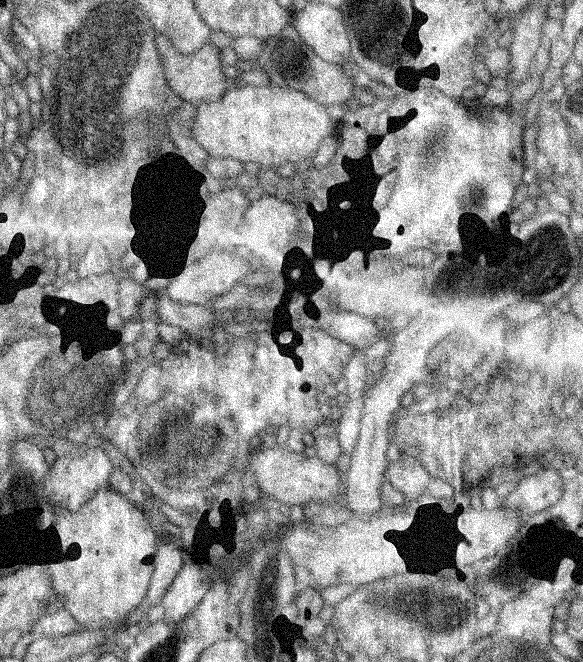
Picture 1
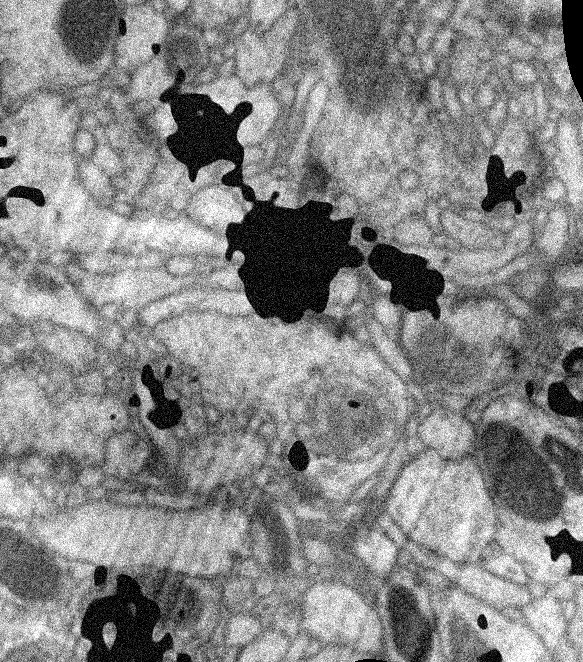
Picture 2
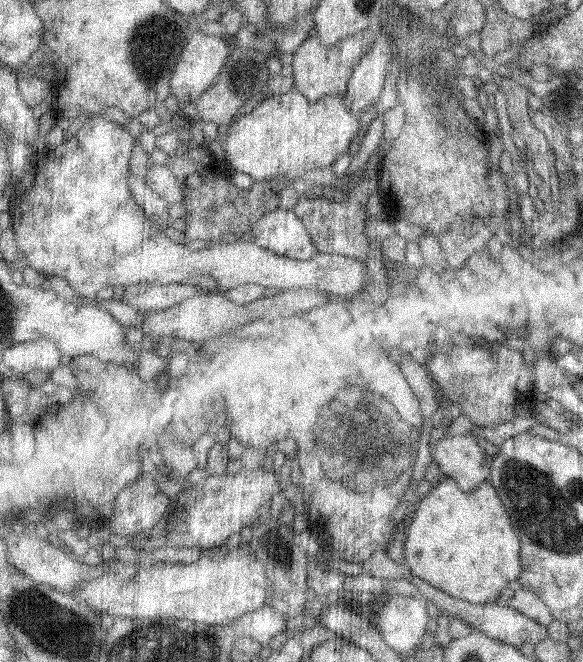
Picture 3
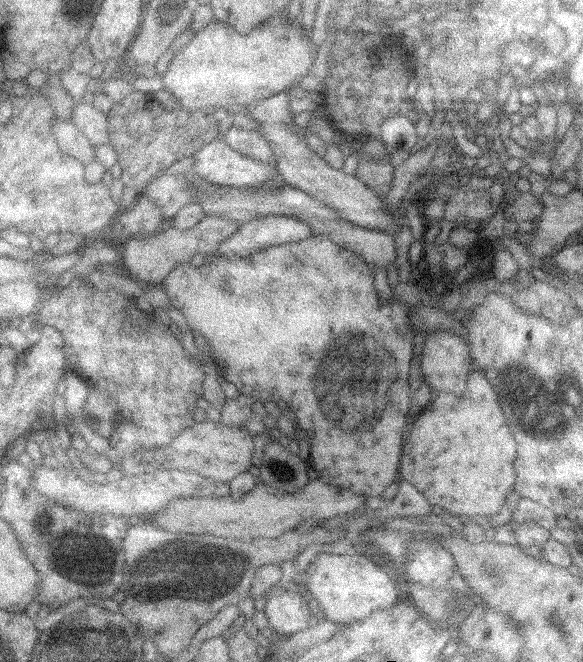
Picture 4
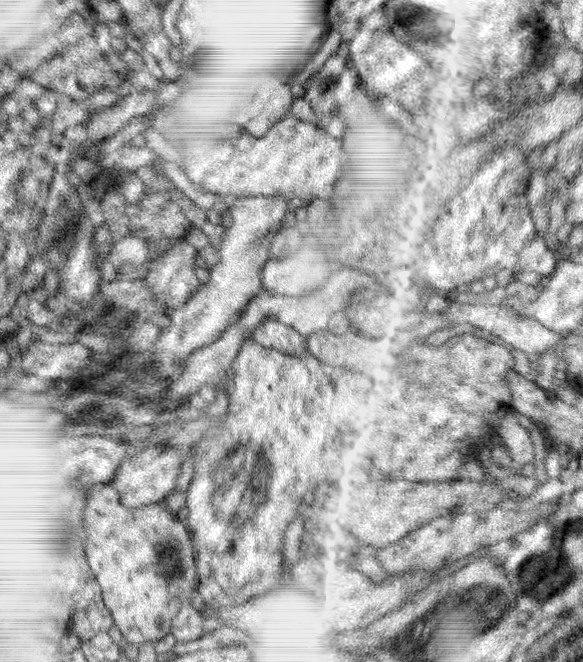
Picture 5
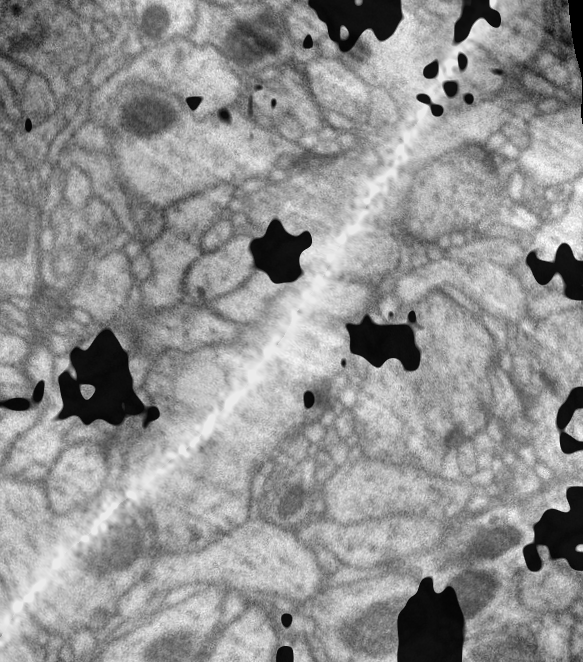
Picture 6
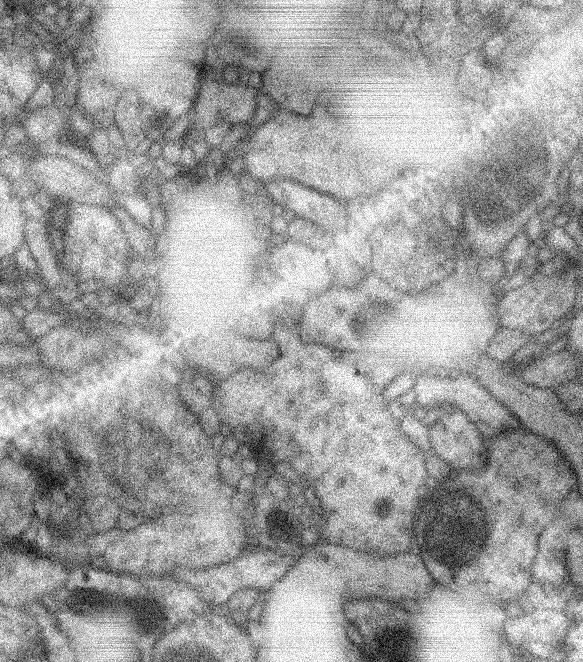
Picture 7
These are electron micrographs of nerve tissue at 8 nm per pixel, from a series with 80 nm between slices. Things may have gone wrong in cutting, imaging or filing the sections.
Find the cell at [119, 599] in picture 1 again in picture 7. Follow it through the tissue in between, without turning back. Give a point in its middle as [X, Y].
[479, 535]

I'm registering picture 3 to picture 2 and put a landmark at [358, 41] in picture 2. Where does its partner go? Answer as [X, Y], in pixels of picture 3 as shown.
[433, 83]

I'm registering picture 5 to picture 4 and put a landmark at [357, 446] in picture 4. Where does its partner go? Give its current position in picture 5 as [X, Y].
[234, 551]

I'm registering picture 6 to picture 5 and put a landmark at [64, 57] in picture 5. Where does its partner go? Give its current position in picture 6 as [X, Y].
[40, 39]

